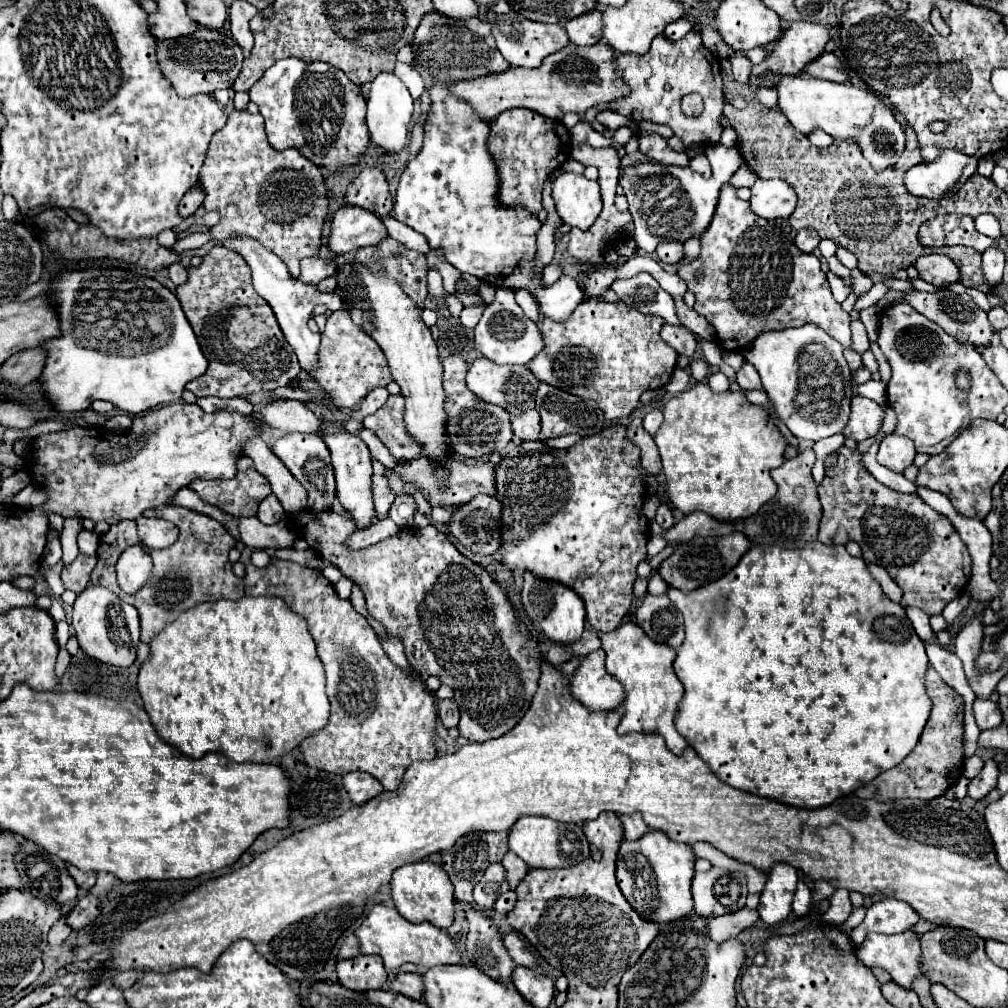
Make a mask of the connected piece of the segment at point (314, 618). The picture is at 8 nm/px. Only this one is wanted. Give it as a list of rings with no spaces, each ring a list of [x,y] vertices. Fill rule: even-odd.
[[[272,559],[262,569],[248,565],[244,585],[246,585],[246,595],[280,597],[286,601],[286,605],[292,611],[302,615],[308,621],[310,635],[318,649],[318,657],[326,667],[326,679],[328,679],[326,693],[332,705],[330,719],[326,727],[322,727],[314,735],[308,735],[300,745],[304,759],[310,767],[338,775],[346,775],[352,771],[366,771],[372,777],[378,777],[378,781],[384,783],[386,791],[394,791],[402,783],[404,771],[412,761],[430,761],[436,757],[434,733],[436,733],[438,711],[436,711],[434,695],[426,689],[426,685],[418,677],[406,673],[388,659],[386,651],[380,645],[380,639],[376,637],[368,621],[352,609],[350,601],[344,601],[336,595],[334,585],[318,569],[310,569],[294,561]]]

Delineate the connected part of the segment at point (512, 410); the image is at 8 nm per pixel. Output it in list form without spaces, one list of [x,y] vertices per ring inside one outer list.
[[[478,357],[470,365],[470,369],[466,373],[466,383],[468,383],[468,389],[474,395],[478,395],[482,401],[504,407],[512,417],[516,417],[536,405],[534,401],[536,401],[536,391],[540,385],[540,381],[532,375],[532,371],[526,365],[498,365],[486,357]]]

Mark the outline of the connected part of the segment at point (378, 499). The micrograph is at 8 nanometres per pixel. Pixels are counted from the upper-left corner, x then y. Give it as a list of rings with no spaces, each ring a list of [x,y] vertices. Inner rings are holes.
[[[372,459],[372,465],[374,465],[374,505],[376,505],[376,513],[380,517],[386,517],[396,495],[392,493],[390,483],[384,477],[384,465],[376,459]]]

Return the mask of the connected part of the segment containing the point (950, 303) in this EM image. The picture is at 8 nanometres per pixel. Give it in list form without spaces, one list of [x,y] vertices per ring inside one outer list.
[[[938,289],[934,293],[924,293],[924,291],[914,291],[914,293],[898,293],[898,291],[888,291],[880,301],[878,301],[878,307],[884,309],[884,307],[890,307],[894,303],[900,303],[900,301],[906,301],[910,305],[914,305],[914,309],[918,313],[922,313],[924,317],[928,317],[930,321],[934,321],[936,325],[940,325],[948,335],[952,335],[954,339],[958,339],[958,343],[964,343],[964,345],[974,345],[974,347],[988,347],[992,345],[992,341],[996,341],[996,331],[994,327],[990,325],[988,317],[986,317],[986,311],[982,311],[968,293],[954,293],[954,291],[948,291],[948,289]]]

